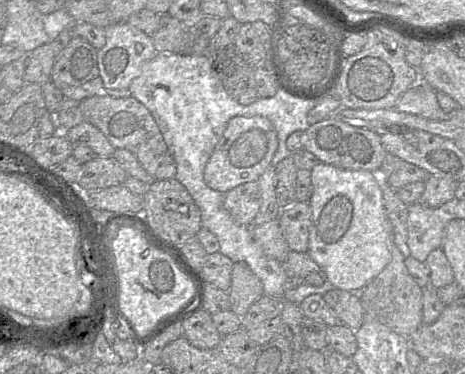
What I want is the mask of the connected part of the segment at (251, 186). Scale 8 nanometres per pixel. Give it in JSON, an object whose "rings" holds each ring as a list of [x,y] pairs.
{"rings":[[[258,181],[243,183],[225,193],[224,207],[238,224],[242,226],[253,225],[260,208]]]}

